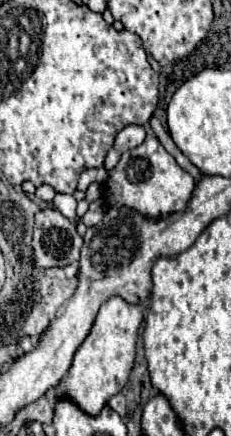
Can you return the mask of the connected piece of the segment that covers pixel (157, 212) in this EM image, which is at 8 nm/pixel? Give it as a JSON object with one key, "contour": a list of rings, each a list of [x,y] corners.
{"contour":[[[149,135],[139,147],[133,147],[121,155],[115,169],[109,171],[105,185],[117,207],[127,207],[147,219],[159,221],[187,207],[187,201],[195,189],[195,179],[179,167],[175,157],[165,151],[155,135]]]}

